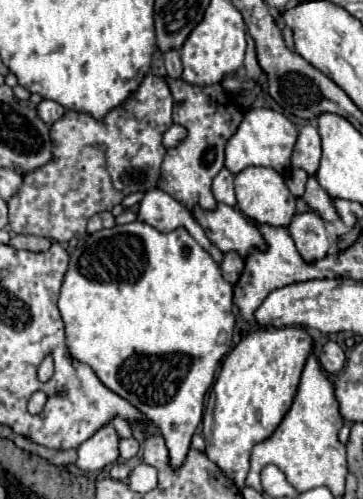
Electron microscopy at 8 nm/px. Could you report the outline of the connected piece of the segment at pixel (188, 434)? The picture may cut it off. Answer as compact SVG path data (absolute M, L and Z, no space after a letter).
M131 222L131 224L123 224L123 226L113 226L109 230L99 230L97 234L91 234L87 240L81 240L79 246L75 248L75 252L71 254L71 262L69 268L65 272L63 284L61 284L61 294L59 294L59 312L63 316L65 322L65 340L67 340L67 348L69 354L91 366L93 372L97 374L97 378L115 394L119 394L121 398L129 400L133 406L137 406L163 434L167 450L169 450L169 466L171 468L179 468L185 458L187 452L191 448L191 438L201 422L201 414L203 414L203 398L205 392L209 390L209 386L213 384L213 376L215 376L215 368L219 366L221 358L231 350L231 340L233 340L233 328L235 328L235 314L233 314L233 286L229 282L223 280L219 264L211 258L211 254L207 250L203 250L187 230L173 230L173 232L157 232L155 228L151 228L145 222Z

